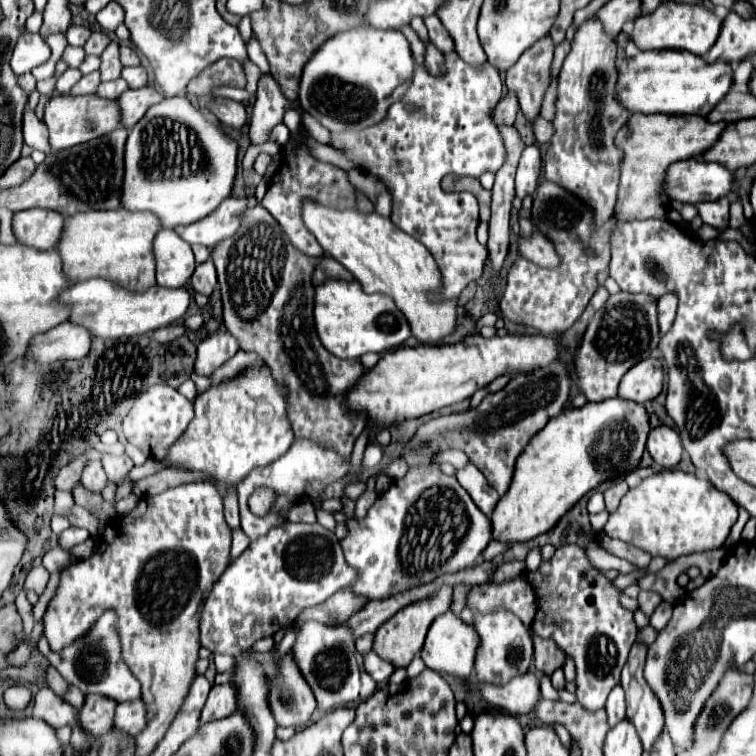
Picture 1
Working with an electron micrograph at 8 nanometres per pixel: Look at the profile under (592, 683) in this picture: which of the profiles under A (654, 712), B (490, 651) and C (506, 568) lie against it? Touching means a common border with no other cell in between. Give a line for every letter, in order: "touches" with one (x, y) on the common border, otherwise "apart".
A: touches (626, 660)
B: touches (512, 613)
C: touches (508, 579)

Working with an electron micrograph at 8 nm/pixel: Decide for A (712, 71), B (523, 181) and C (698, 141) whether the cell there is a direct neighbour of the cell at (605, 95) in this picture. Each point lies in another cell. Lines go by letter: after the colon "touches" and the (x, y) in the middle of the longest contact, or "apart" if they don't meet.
A: touches (616, 92)
B: touches (542, 162)
C: touches (619, 163)

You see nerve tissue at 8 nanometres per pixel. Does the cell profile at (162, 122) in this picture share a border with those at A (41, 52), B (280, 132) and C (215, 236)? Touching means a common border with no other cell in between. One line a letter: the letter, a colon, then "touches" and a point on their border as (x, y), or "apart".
A: apart
B: apart
C: touches (206, 214)

